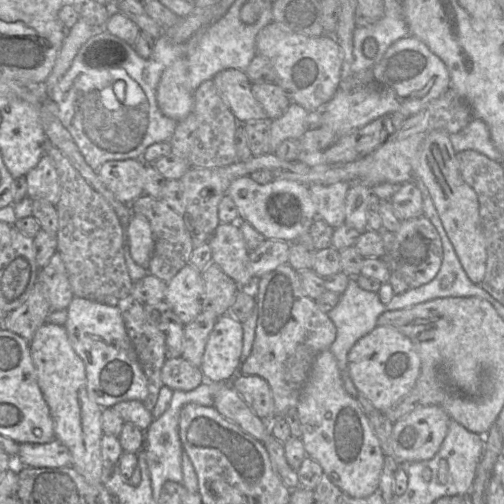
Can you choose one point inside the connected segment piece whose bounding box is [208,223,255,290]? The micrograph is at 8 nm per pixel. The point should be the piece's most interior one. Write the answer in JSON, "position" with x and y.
{"position":[229,251]}

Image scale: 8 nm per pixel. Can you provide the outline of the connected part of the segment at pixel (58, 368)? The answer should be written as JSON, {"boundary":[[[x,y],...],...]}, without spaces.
{"boundary":[[[46,322],[29,341],[38,385],[54,422],[55,439],[63,443],[72,456],[71,466],[90,483],[103,484],[101,427],[103,408],[87,393],[86,371],[82,359],[71,346],[64,326]]]}

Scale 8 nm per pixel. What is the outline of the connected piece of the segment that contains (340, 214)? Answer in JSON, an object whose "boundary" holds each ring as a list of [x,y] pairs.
{"boundary":[[[340,181],[330,185],[307,185],[317,205],[318,216],[333,228],[346,223],[345,198],[350,184]]]}

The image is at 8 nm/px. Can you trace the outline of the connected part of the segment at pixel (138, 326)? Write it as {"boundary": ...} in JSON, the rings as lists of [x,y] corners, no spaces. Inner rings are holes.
{"boundary":[[[133,295],[121,299],[117,307],[121,311],[127,334],[148,381],[148,396],[143,404],[151,412],[157,401],[158,391],[164,386],[161,369],[167,360],[165,335],[149,325],[144,304]]]}

